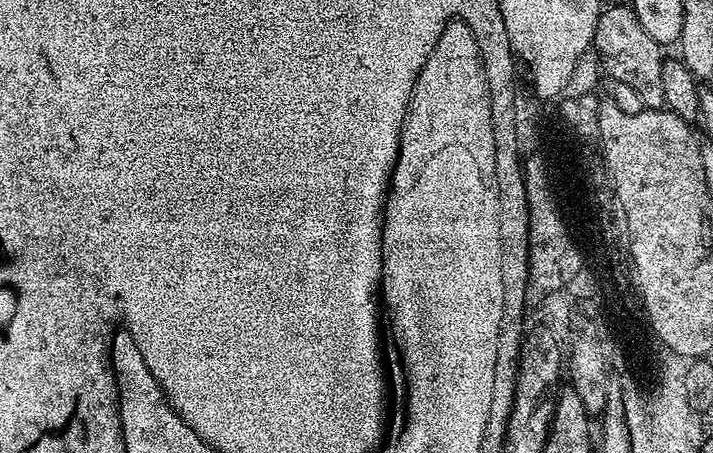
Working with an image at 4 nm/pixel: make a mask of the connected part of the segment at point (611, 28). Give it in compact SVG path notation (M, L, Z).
M629 5L605 7L601 11L593 45L595 52L598 52L600 64L612 78L611 81L628 84L636 90L645 108L661 108L665 105L662 94L662 46L647 34L636 12Z

